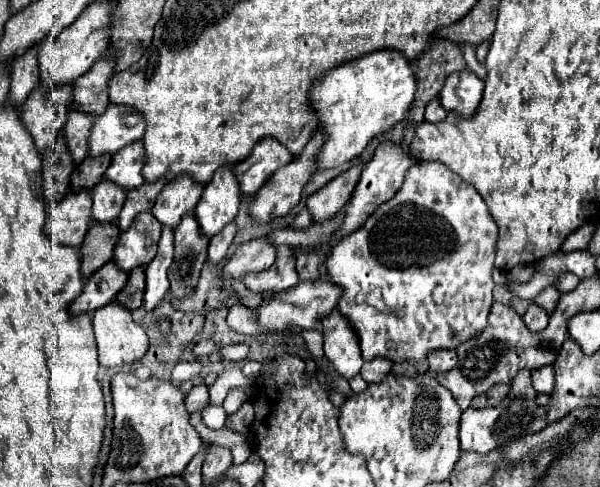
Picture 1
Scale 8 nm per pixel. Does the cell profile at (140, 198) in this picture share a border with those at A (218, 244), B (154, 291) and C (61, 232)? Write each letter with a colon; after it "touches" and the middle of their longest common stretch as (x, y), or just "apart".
A: apart
B: apart
C: apart

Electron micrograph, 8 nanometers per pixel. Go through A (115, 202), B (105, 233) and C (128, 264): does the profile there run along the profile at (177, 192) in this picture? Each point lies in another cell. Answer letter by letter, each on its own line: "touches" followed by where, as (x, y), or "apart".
A: apart
B: apart
C: touches (156, 218)

